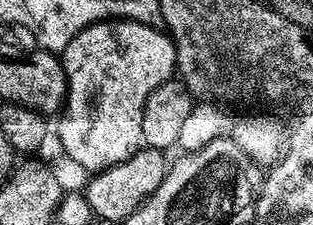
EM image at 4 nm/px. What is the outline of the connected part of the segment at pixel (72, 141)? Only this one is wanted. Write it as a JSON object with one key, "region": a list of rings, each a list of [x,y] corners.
{"region":[[[129,20],[98,22],[95,26],[84,28],[70,41],[68,48],[61,51],[60,61],[66,77],[66,96],[57,115],[56,138],[58,134],[63,152],[89,172],[107,170],[131,158],[143,145],[142,117],[148,96],[176,74],[178,57],[170,35],[159,27]]]}

